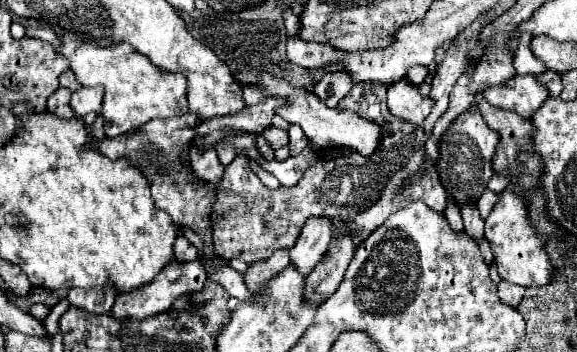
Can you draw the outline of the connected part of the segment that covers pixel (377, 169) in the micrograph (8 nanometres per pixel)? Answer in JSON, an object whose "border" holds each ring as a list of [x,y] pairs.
{"border":[[[473,22],[473,26],[467,26],[465,34],[461,34],[461,38],[457,38],[457,42],[445,52],[445,58],[439,62],[437,66],[437,72],[435,72],[435,80],[433,80],[433,100],[435,100],[435,106],[433,106],[433,112],[431,116],[427,118],[427,122],[423,124],[423,128],[409,128],[409,130],[401,130],[401,118],[393,116],[388,110],[386,93],[388,86],[382,84],[368,84],[357,83],[349,90],[349,94],[345,94],[339,102],[339,108],[343,110],[353,110],[357,112],[361,118],[365,120],[371,120],[371,122],[377,122],[383,126],[385,130],[385,138],[381,140],[381,146],[379,150],[367,160],[365,156],[361,154],[349,154],[349,156],[339,156],[337,160],[331,160],[331,158],[317,158],[303,174],[303,178],[291,186],[291,188],[277,188],[277,190],[271,190],[267,188],[263,182],[261,182],[261,198],[255,198],[251,200],[251,220],[245,220],[245,222],[229,222],[229,238],[219,238],[219,242],[215,242],[215,248],[217,248],[217,254],[225,260],[231,260],[231,258],[241,258],[245,260],[247,264],[253,264],[257,260],[263,260],[263,258],[269,258],[273,250],[277,248],[291,248],[299,236],[299,230],[301,226],[305,224],[305,220],[309,216],[329,216],[333,218],[333,228],[339,230],[339,224],[341,222],[349,222],[349,230],[355,234],[355,244],[359,246],[375,228],[379,228],[393,212],[401,210],[403,206],[407,206],[409,202],[413,200],[423,200],[425,204],[429,204],[433,210],[445,210],[447,206],[447,192],[439,180],[439,174],[435,170],[435,166],[427,164],[423,166],[423,158],[425,158],[425,140],[427,136],[431,134],[433,130],[433,124],[441,118],[441,114],[445,114],[447,110],[447,104],[449,104],[449,94],[457,82],[457,78],[461,78],[463,74],[466,74],[469,70],[469,62],[473,62],[473,58],[479,58],[483,50],[483,42],[481,42],[481,22]]]}

